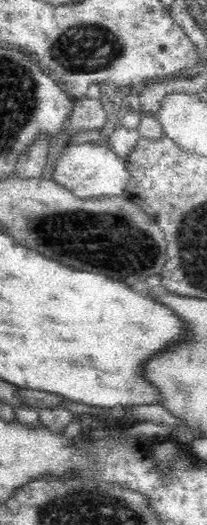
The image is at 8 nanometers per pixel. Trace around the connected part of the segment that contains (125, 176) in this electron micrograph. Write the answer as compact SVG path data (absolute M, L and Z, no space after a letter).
M107 143L103 146L84 144L67 147L54 171L53 181L83 200L102 201L108 198L128 197L132 177L127 165L128 161L116 155Z

